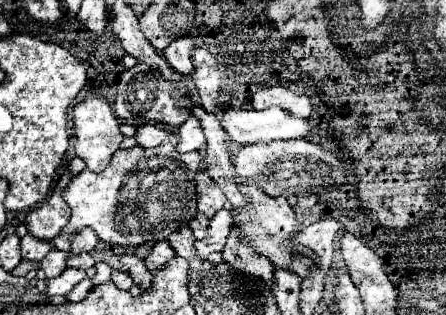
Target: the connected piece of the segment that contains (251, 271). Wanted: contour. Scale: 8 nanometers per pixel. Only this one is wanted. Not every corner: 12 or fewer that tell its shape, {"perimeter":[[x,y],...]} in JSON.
{"perimeter":[[231,228],[221,254],[239,274],[271,282],[269,258]]}

